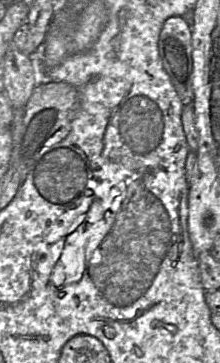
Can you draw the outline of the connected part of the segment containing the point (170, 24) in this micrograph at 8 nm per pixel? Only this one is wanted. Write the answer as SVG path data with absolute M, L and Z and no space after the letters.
M183 16L165 20L159 34L159 56L183 105L193 105L191 27Z

